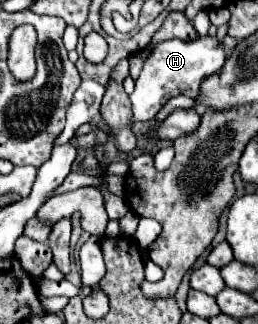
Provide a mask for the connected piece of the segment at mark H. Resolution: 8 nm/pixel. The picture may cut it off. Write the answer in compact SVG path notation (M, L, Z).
M210 35L198 37L194 41L170 39L156 45L152 55L144 61L144 67L135 80L134 91L129 95L133 112L132 123L152 121L156 113L164 107L164 103L176 95L196 97L200 81L212 73L218 73L224 61L226 61L224 45L218 41L218 37Z

